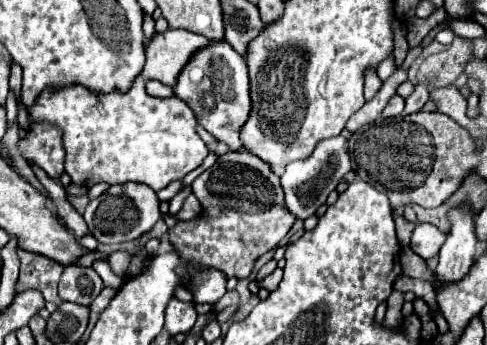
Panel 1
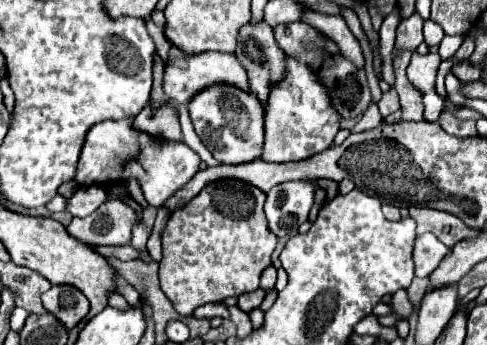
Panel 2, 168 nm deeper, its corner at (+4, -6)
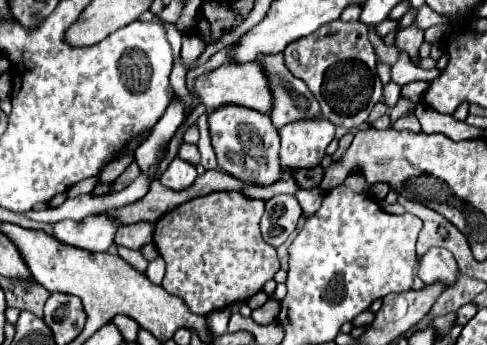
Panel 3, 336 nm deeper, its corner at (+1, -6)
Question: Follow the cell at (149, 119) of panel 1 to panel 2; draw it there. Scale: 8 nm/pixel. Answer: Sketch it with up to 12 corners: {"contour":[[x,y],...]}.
{"contour":[[136,116],[86,132],[74,182],[138,180],[158,208],[192,180],[184,142],[136,128]]}

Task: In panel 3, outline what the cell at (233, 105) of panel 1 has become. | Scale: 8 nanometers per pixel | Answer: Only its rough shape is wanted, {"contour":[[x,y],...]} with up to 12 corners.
{"contour":[[223,106],[209,116],[217,162],[257,186],[281,180],[267,114]]}

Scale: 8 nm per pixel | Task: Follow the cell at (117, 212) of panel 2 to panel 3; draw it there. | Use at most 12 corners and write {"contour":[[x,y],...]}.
{"contour":[[109,216],[61,220],[51,236],[89,252],[107,252],[117,232]]}

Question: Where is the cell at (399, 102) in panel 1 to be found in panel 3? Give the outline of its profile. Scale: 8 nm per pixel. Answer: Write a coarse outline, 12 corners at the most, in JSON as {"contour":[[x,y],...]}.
{"contour":[[389,82],[383,86],[383,100],[389,108],[397,104],[401,86]]}

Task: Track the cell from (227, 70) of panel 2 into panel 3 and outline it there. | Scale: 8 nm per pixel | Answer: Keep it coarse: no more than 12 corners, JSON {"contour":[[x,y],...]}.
{"contour":[[259,62],[223,64],[195,80],[209,110],[227,104],[269,114]]}

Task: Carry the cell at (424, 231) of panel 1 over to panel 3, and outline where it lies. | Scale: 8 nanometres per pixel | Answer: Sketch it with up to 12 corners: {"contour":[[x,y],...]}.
{"contour":[[431,248],[419,262],[425,284],[457,280],[457,262],[445,248]]}

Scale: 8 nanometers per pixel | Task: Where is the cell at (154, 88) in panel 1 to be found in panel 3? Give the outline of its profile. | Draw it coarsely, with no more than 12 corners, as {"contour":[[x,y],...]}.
{"contour":[[97,178],[75,184],[67,192],[67,198],[89,194],[97,184]]}

